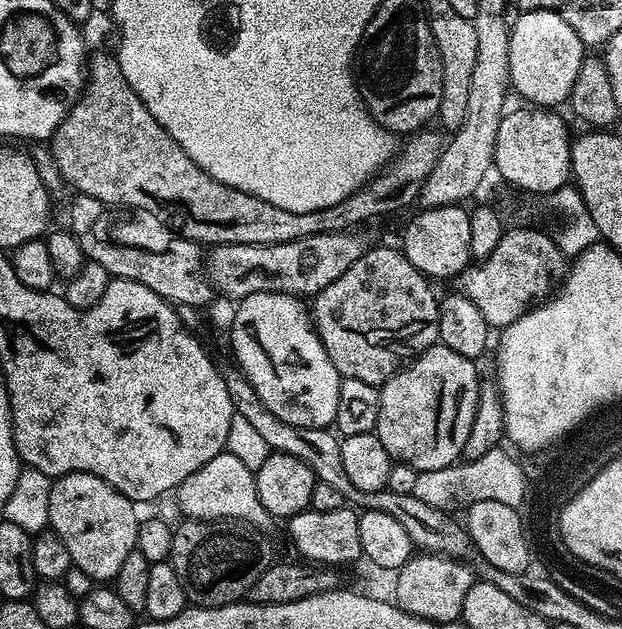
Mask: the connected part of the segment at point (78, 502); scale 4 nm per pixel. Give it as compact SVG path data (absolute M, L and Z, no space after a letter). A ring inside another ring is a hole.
M70 472L51 485L47 514L50 527L65 538L72 565L85 570L95 582L114 581L121 562L136 551L140 517L135 516L130 503L120 500L116 488L88 472ZM117 502L123 504L115 504ZM103 504L111 505L106 508Z

